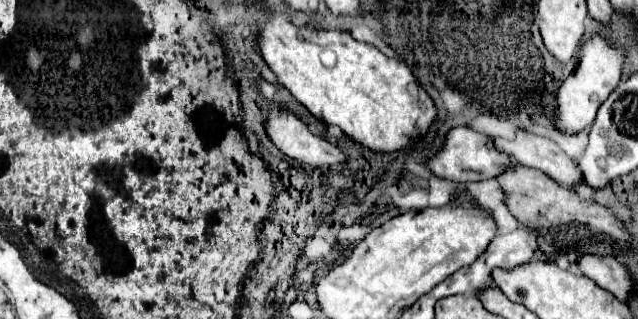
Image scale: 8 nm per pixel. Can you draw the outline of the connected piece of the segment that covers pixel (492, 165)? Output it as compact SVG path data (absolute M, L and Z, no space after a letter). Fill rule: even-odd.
M463 125L463 127L455 127L447 135L443 151L437 153L429 161L429 169L433 175L437 175L441 179L449 179L449 181L457 181L457 183L469 183L469 181L481 181L481 179L495 179L513 163L515 161L511 159L511 155L495 149L493 139L489 135L479 133L479 131Z

